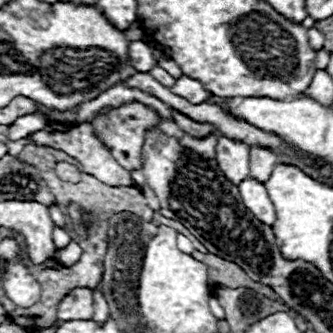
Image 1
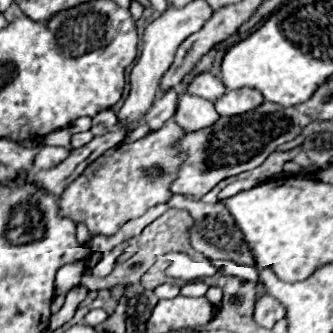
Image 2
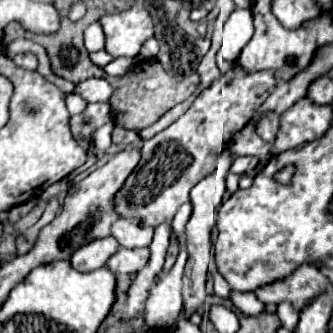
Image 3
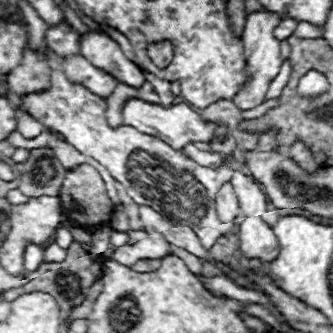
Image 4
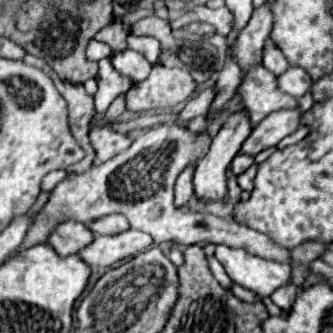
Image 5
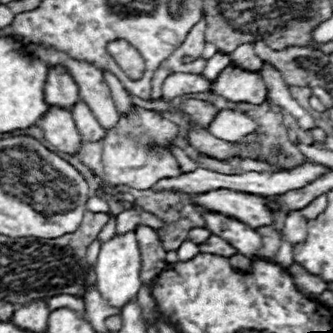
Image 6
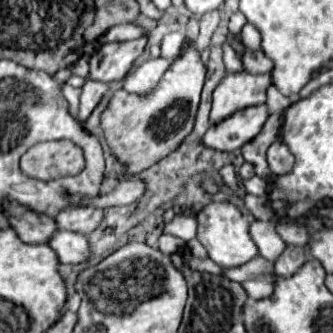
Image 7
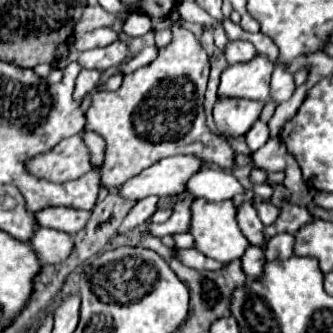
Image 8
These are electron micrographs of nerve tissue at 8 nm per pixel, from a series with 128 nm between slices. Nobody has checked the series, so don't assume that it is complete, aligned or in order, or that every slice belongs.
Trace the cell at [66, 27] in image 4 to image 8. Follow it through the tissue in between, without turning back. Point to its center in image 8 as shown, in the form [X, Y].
[237, 52]

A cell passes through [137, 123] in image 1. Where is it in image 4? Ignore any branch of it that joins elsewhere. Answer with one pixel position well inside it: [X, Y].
[169, 180]

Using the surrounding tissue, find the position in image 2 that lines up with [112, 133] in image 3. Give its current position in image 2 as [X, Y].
[202, 220]

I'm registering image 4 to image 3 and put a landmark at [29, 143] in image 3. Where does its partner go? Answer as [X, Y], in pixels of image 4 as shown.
[162, 306]

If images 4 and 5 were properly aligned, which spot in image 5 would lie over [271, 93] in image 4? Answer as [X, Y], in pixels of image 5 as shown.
[224, 286]

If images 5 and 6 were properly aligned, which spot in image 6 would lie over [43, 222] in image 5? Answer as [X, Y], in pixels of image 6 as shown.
[66, 76]

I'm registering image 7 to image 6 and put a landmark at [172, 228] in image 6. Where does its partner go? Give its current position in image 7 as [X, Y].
[225, 187]

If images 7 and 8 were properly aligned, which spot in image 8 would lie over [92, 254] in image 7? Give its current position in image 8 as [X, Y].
[92, 254]

